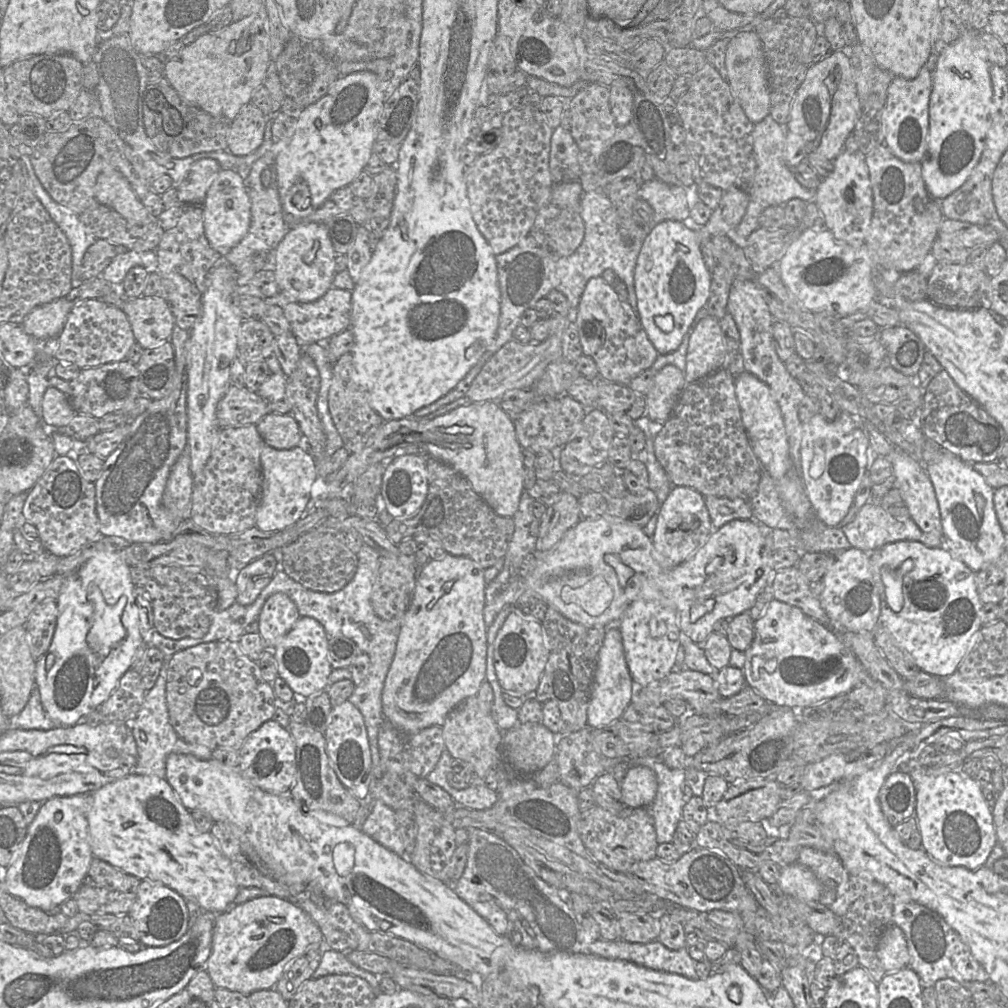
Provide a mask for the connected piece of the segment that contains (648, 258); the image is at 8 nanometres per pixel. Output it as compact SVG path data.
M730 187L723 191L718 206L705 226L664 220L657 223L644 239L636 261L634 288L638 318L659 355L669 354L680 346L697 312L710 297L712 274L702 256L702 240L735 230L746 213L748 203L748 191Z

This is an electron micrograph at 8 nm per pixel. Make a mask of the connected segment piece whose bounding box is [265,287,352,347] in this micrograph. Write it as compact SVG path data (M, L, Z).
M331 287L321 298L313 302L297 302L279 293L265 298L266 305L276 305L283 312L290 324L291 332L299 344L308 346L312 343L327 343L330 338L350 328L352 291Z

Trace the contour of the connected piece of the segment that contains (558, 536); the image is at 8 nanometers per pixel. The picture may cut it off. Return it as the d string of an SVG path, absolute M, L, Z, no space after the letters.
M561 491L558 501L548 506L540 519L534 552L547 552L553 549L581 518L578 499Z

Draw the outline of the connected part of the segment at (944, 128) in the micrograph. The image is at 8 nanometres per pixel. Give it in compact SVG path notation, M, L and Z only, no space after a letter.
M968 27L957 41L937 57L932 71L928 149L921 162L926 189L936 200L943 200L965 183L985 148L993 97L989 67L985 48L975 31Z

